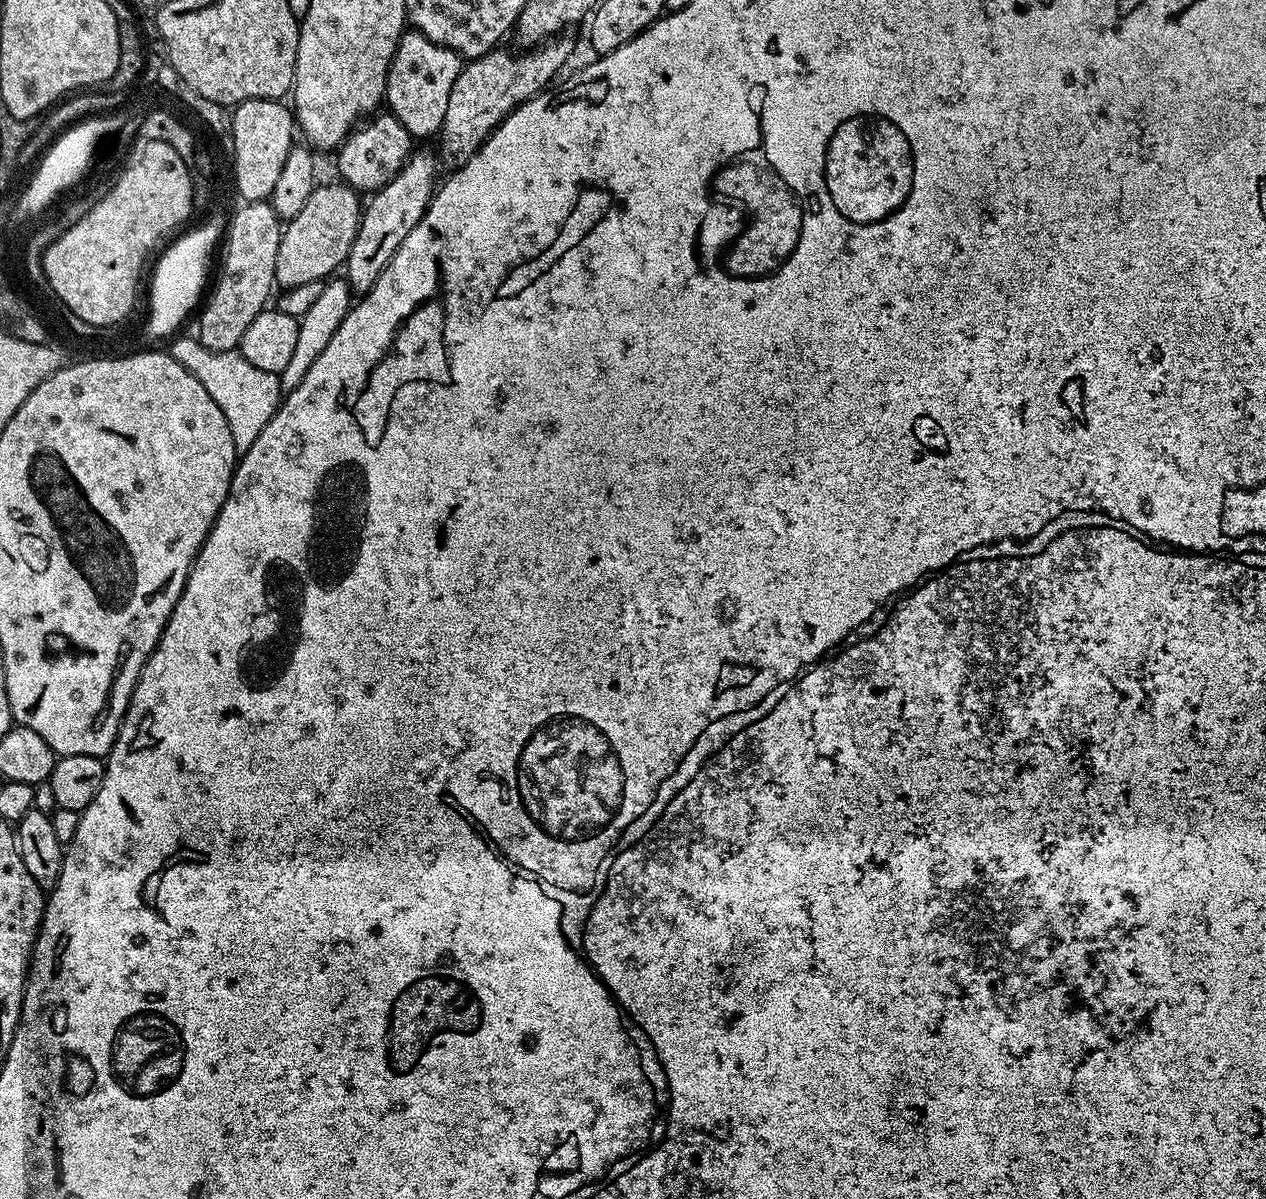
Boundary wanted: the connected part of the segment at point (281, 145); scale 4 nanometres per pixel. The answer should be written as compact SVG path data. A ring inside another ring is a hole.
M247 100L231 109L230 127L233 138L235 191L244 202L267 201L278 182L278 174L286 162L286 154L294 146L293 109L279 100Z

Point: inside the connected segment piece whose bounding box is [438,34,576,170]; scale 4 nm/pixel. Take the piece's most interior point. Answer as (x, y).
(488, 89)

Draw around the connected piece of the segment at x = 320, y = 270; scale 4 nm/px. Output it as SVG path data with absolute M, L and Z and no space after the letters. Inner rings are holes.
M343 182L321 183L306 198L306 206L298 210L293 220L287 221L280 233L278 258L274 262L276 284L287 290L303 286L306 282L324 280L341 267L348 258L348 251L360 225L362 200L353 188Z

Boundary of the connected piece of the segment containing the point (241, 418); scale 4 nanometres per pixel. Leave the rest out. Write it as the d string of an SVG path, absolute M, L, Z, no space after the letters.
M195 335L179 336L171 341L172 345L167 345L168 355L174 358L174 362L186 366L186 370L190 370L190 374L194 374L194 378L198 378L198 382L206 386L206 394L210 394L210 398L218 402L218 410L226 414L230 434L234 434L237 453L243 454L250 446L254 446L254 438L258 438L258 434L266 430L266 422L270 422L280 406L282 389L279 375L258 370L258 366L246 362L246 358L242 358L238 350L215 352L202 346Z

